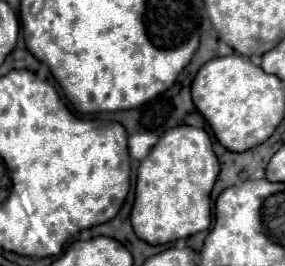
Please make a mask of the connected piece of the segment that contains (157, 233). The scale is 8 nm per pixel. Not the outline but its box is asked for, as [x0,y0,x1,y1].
[130,124,218,246]

